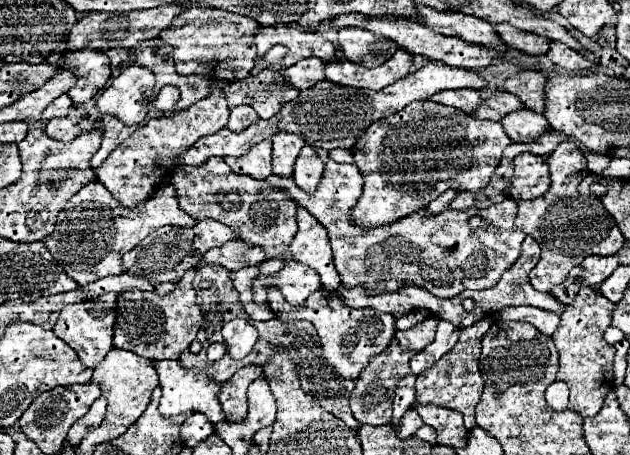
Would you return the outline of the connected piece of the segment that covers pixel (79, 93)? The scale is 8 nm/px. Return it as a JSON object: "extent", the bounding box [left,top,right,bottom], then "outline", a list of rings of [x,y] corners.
{"extent":[57,48,109,102],"outline":[[[81,48],[63,52],[63,62],[57,64],[59,70],[75,72],[75,88],[69,88],[67,96],[75,102],[91,100],[109,80],[109,58],[105,52],[95,52],[93,48]]]}

